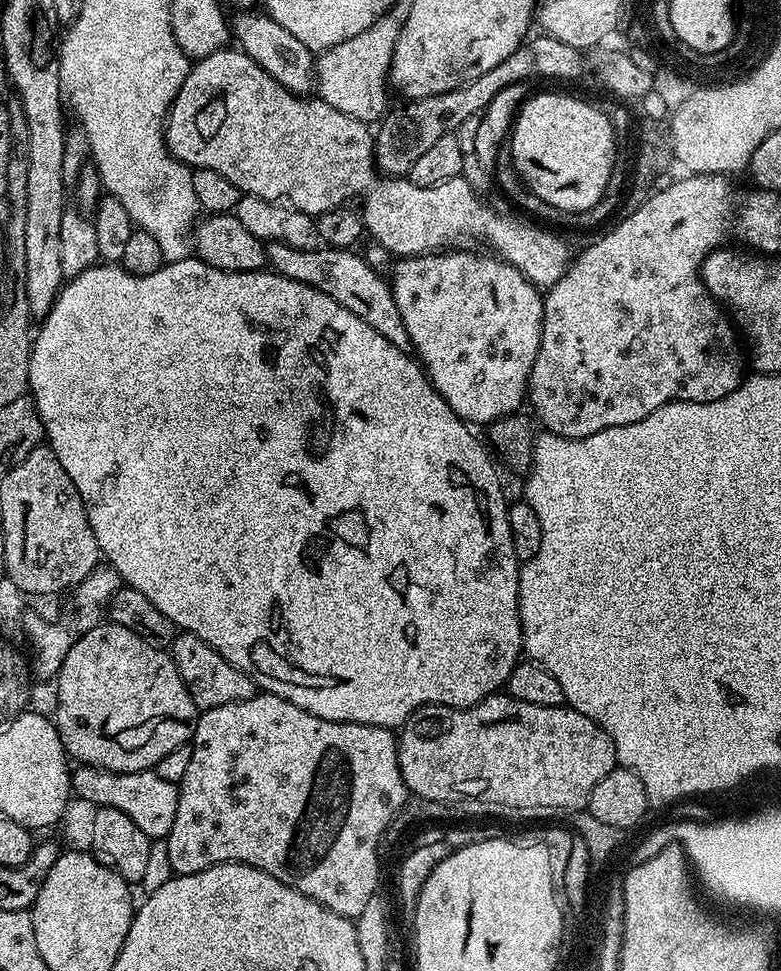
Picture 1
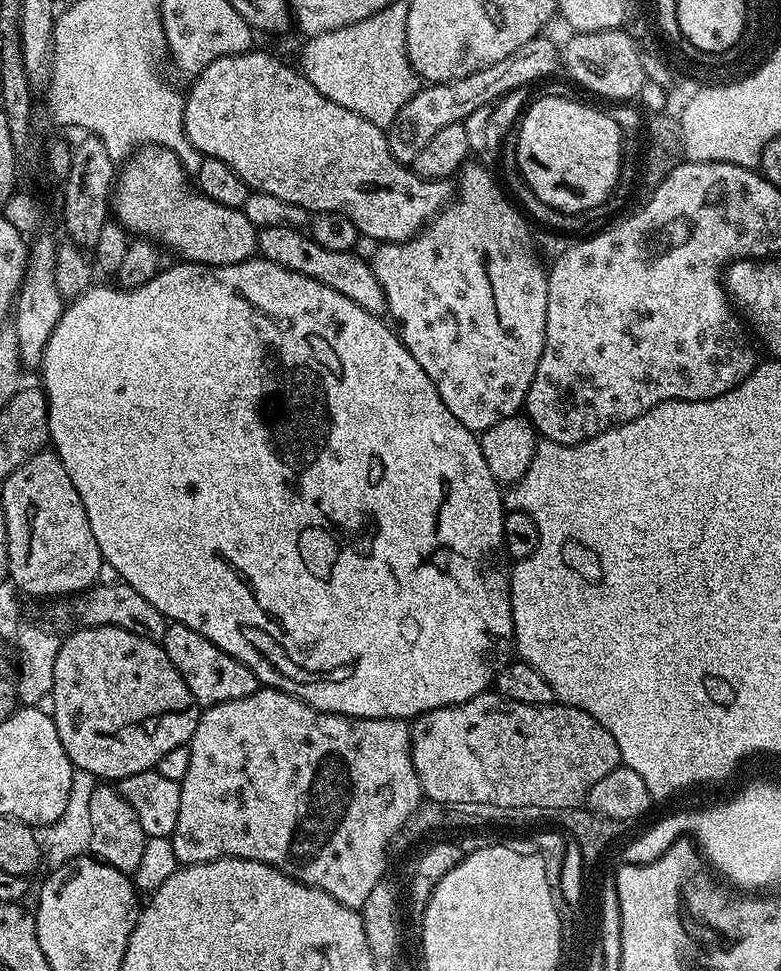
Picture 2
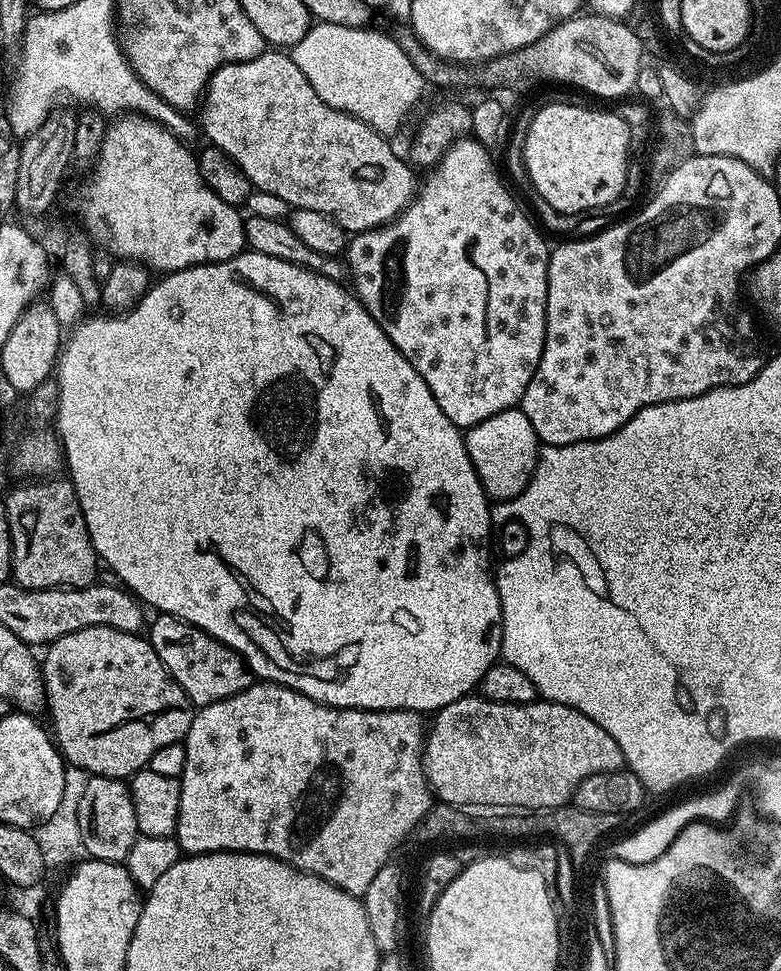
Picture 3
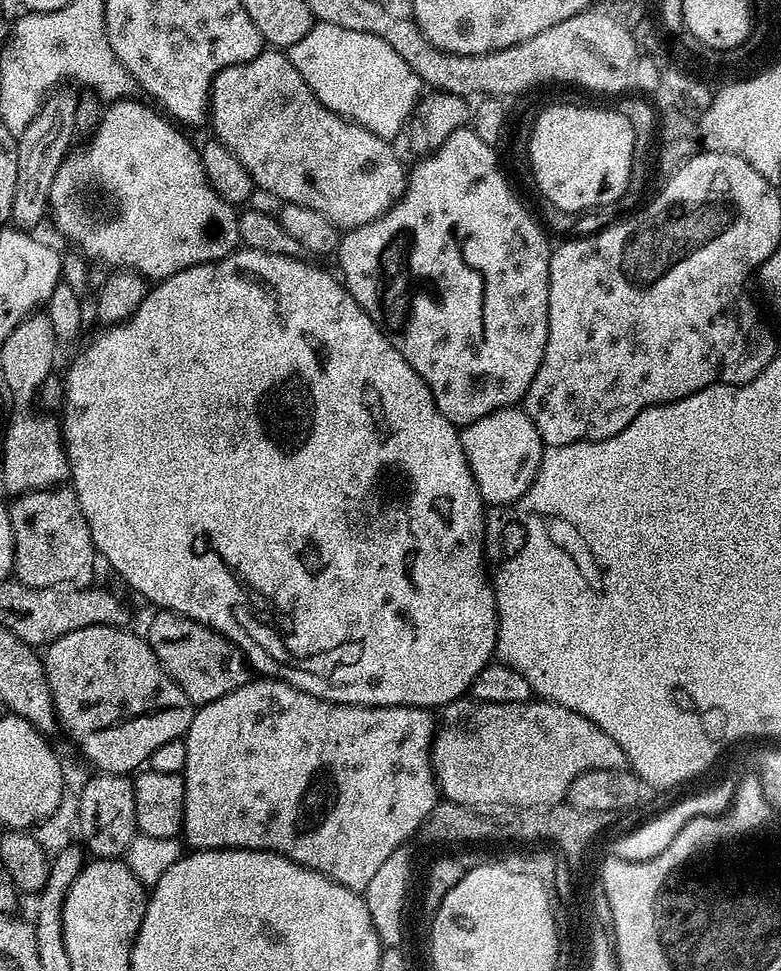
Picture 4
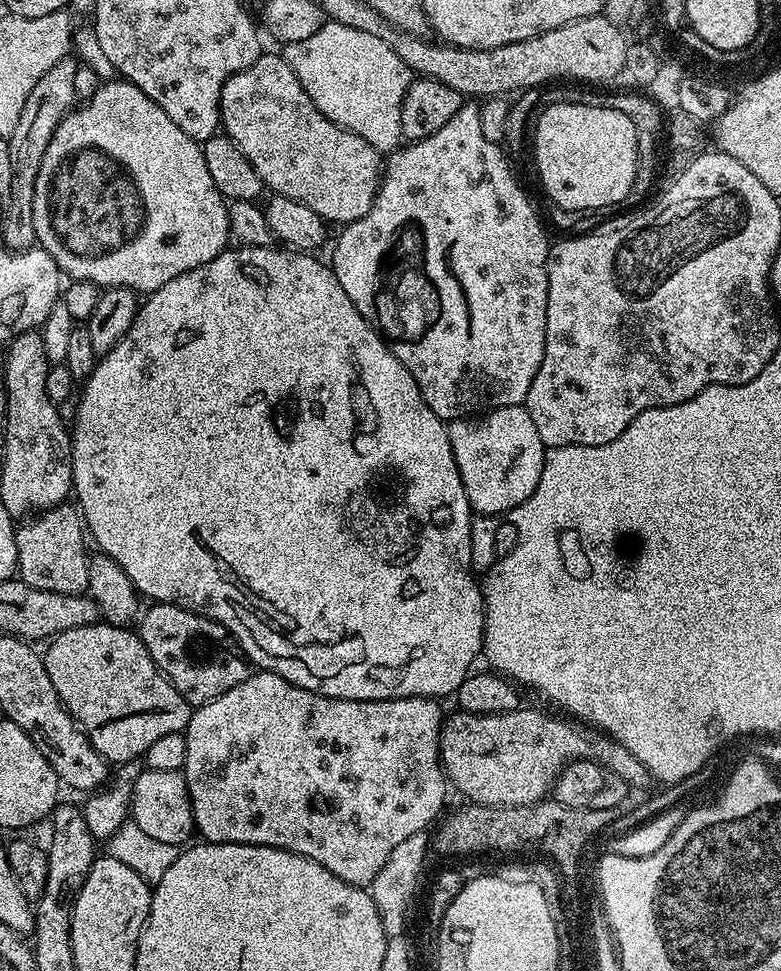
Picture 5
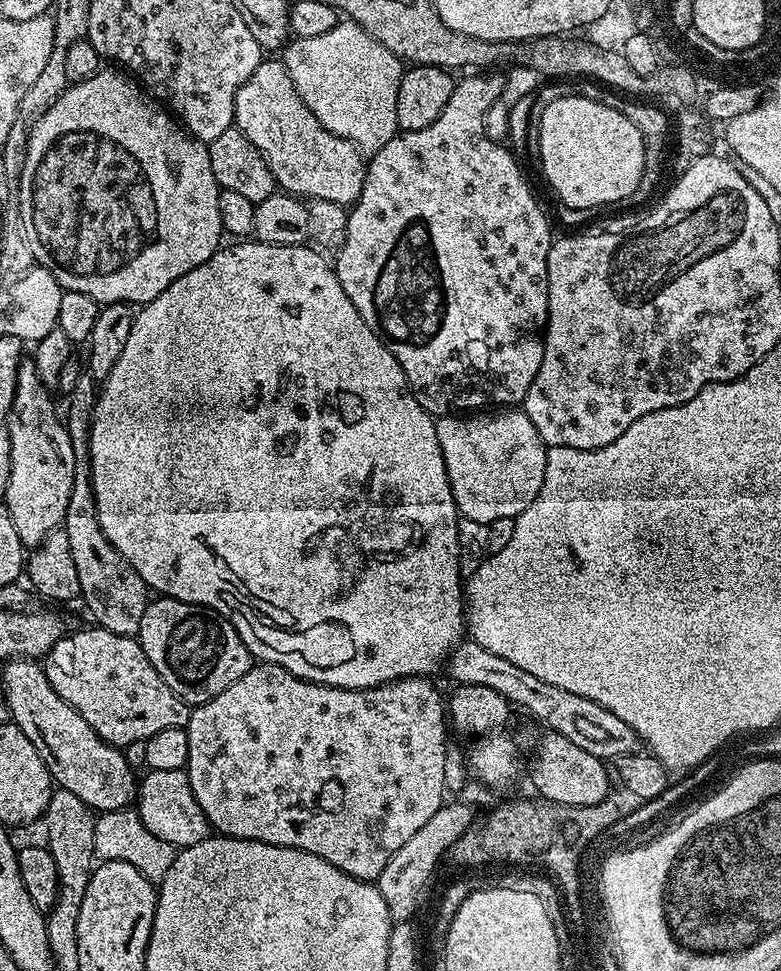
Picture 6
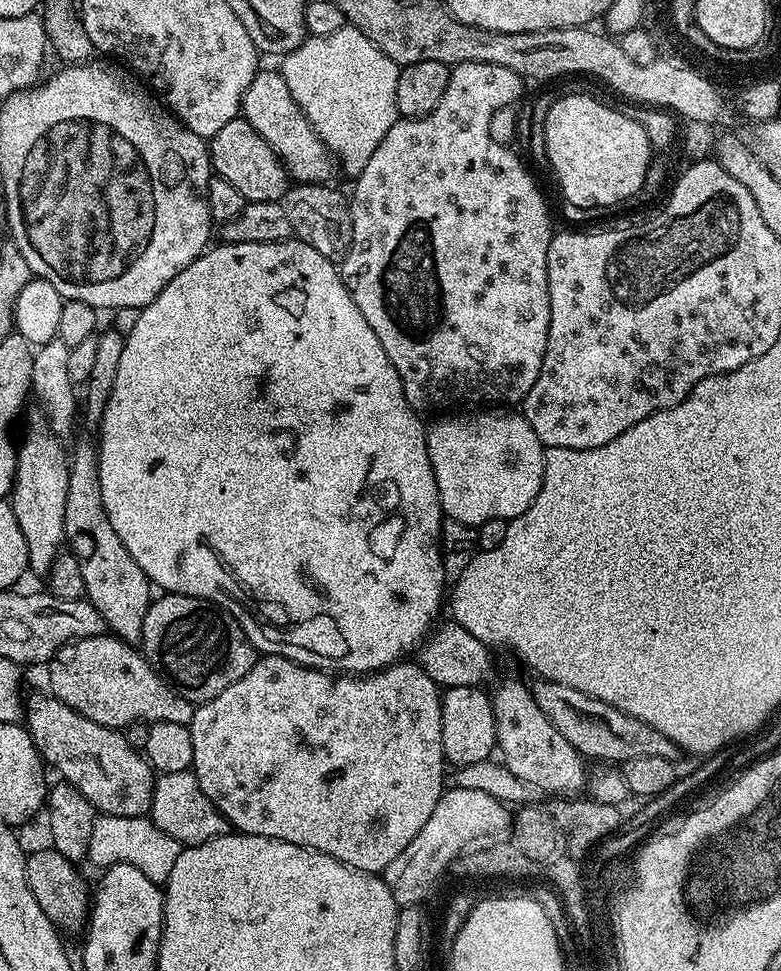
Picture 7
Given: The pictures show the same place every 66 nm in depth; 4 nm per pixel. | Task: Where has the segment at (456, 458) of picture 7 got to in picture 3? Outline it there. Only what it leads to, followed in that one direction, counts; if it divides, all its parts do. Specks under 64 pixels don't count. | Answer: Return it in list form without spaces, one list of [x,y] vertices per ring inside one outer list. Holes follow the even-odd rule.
[[[519,408],[499,412],[467,429],[465,440],[476,473],[491,499],[512,498],[528,484],[539,459],[540,443],[530,418]]]

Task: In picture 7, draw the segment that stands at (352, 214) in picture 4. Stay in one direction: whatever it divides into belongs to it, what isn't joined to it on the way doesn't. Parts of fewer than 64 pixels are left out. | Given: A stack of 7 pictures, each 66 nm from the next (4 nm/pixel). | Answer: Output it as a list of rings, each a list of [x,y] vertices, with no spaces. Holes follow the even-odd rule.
[[[257,71],[255,78],[244,95],[242,118],[250,126],[254,126],[257,134],[280,155],[284,169],[293,181],[301,184],[325,184],[332,179],[333,153],[320,141],[314,126],[302,114],[302,110],[294,102],[290,94],[290,86],[286,86],[279,71]]]

